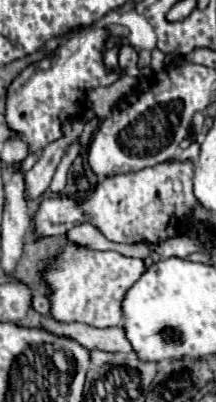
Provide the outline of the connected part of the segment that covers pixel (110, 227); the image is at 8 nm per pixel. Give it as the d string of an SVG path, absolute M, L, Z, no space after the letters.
M167 162L139 172L109 176L97 184L95 192L91 194L77 192L73 198L43 198L33 214L35 240L61 236L81 222L93 224L107 240L119 244L157 244L161 240L173 238L177 236L177 222L185 222L185 218L189 220L189 216L195 214L193 208L197 206L197 200L193 196L191 178L191 162Z

